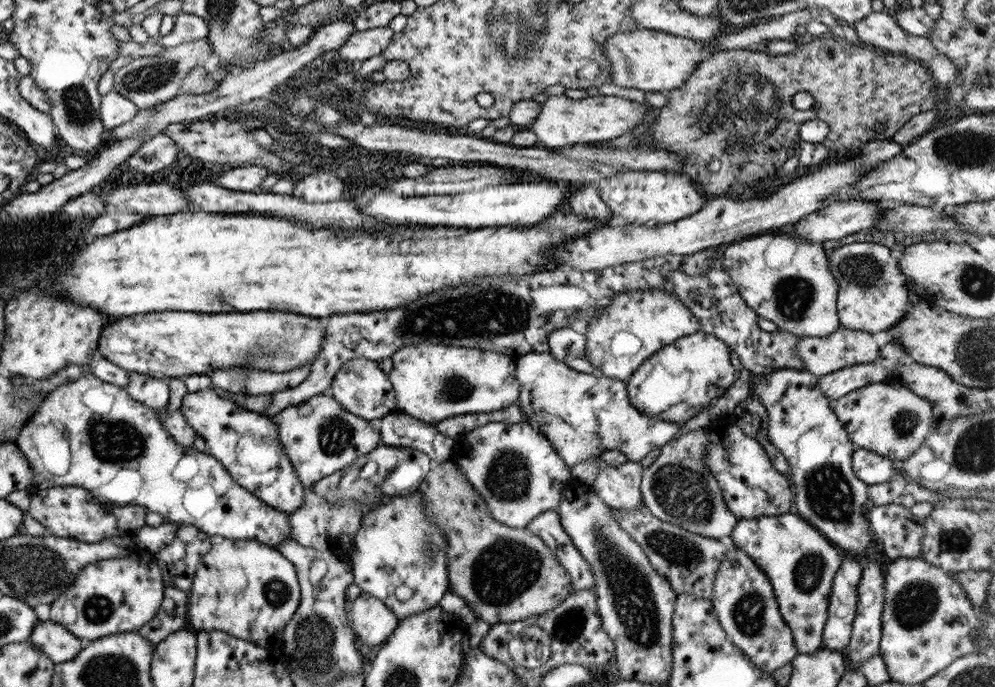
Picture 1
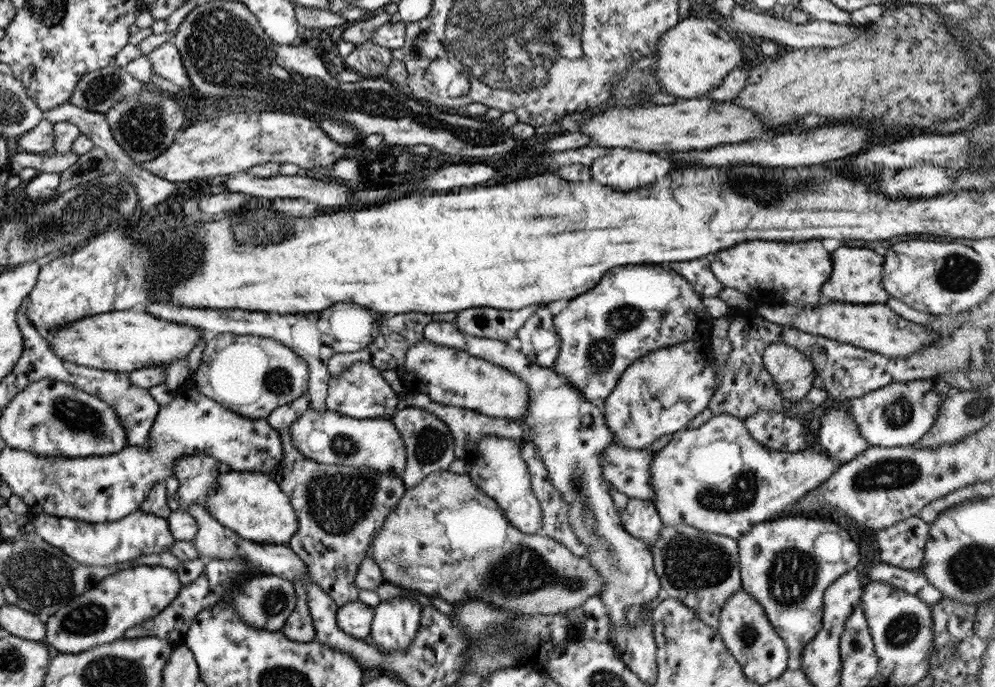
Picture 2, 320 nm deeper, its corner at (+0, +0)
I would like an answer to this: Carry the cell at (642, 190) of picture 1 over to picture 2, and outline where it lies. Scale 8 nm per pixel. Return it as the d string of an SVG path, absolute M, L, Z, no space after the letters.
M615 147L608 153L595 157L592 160L592 165L588 166L588 169L591 181L625 193L628 190L650 185L653 181L665 177L673 167L672 162L667 157L663 157L661 153Z

